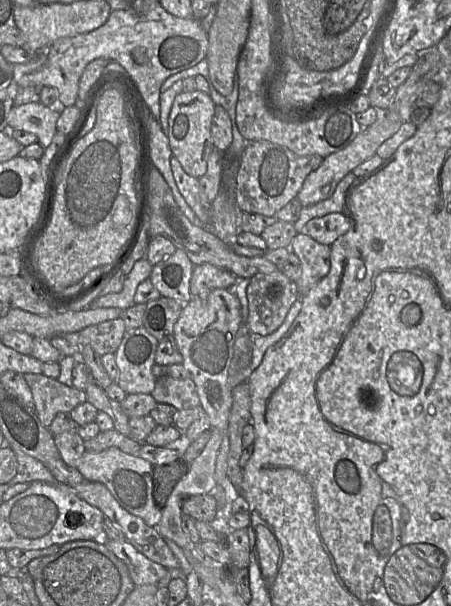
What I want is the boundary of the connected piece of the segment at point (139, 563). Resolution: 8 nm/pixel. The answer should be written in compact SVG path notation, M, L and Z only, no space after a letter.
M105 540L108 549L127 566L135 586L157 585L168 573L168 569L148 559L127 540Z

